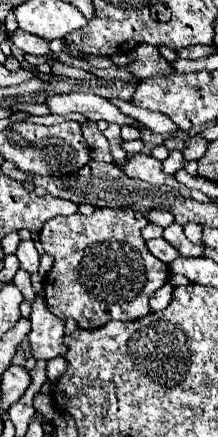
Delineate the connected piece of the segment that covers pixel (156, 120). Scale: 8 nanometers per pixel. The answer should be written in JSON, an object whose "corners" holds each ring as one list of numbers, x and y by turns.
{"corners":[[119,98,111,99,111,102,119,107,123,113,133,117,151,130,168,135,172,134,178,127,167,117,159,112,149,111,140,107,136,107,129,101,124,101]]}

